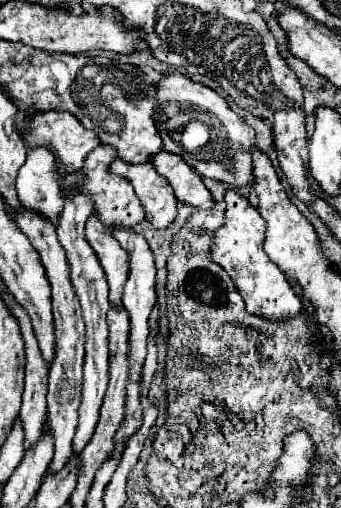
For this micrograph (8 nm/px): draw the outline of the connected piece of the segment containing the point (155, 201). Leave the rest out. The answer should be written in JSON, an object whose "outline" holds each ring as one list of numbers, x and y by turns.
{"outline":[[115,160,111,164,111,172,129,178,135,194,145,208,147,220,155,228,169,228,173,224,173,220,177,218,177,198,169,182,165,182,165,178,161,178,151,164,135,166]]}

